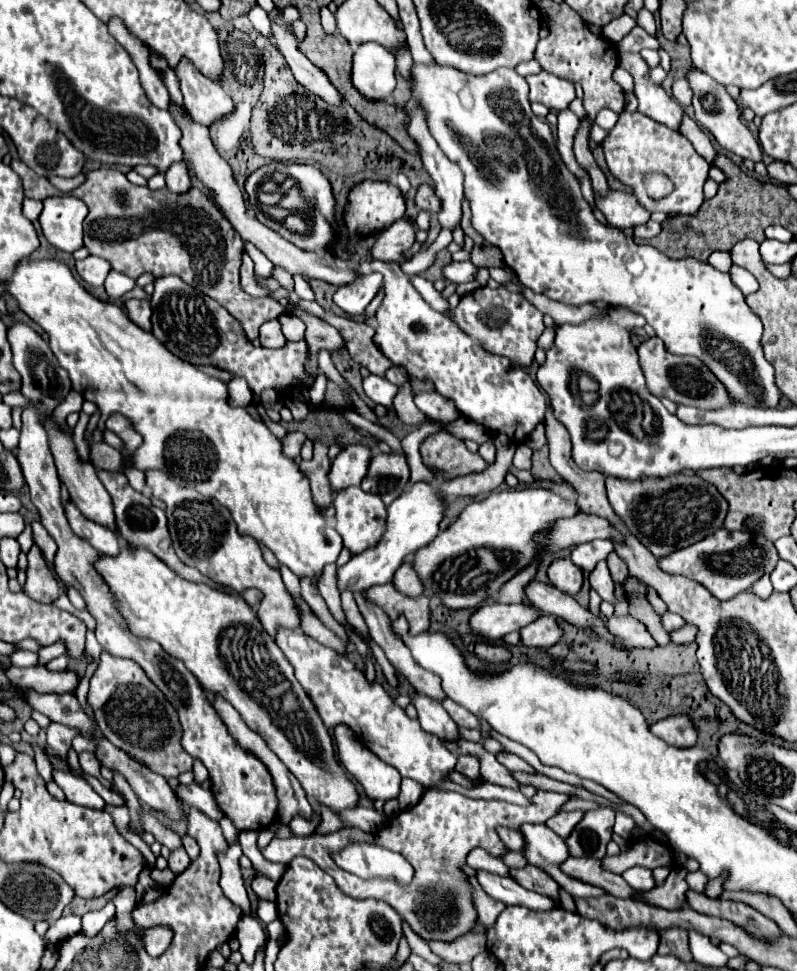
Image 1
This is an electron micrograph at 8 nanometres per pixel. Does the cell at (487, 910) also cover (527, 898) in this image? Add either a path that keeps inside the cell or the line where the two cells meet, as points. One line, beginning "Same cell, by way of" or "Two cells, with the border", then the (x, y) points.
Two cells, with the border (476, 874), (476, 878), (484, 892), (494, 900), (500, 901), (502, 906)

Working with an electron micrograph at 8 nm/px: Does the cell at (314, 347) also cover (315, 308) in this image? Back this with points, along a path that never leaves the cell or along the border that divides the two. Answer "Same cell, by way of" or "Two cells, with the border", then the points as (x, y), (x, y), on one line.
Two cells, with the border (296, 303), (300, 305), (300, 308), (308, 310), (309, 314), (314, 314), (322, 318), (322, 320), (329, 322), (334, 328), (337, 328), (342, 338)

